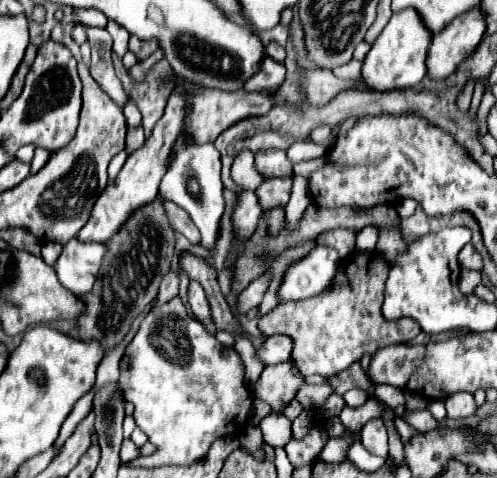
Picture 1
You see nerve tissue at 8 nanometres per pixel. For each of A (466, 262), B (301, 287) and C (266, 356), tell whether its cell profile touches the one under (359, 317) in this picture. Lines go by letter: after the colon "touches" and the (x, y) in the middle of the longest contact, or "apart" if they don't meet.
A: apart
B: touches (314, 294)
C: touches (287, 336)

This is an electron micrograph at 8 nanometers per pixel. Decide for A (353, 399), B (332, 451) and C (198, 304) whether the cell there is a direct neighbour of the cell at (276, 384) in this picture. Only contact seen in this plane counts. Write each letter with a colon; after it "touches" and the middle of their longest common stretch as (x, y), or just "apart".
A: apart
B: apart
C: apart

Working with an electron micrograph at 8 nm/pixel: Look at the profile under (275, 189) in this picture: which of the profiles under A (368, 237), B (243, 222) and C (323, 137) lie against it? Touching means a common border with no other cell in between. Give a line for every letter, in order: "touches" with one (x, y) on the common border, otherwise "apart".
A: apart
B: touches (257, 200)
C: apart

